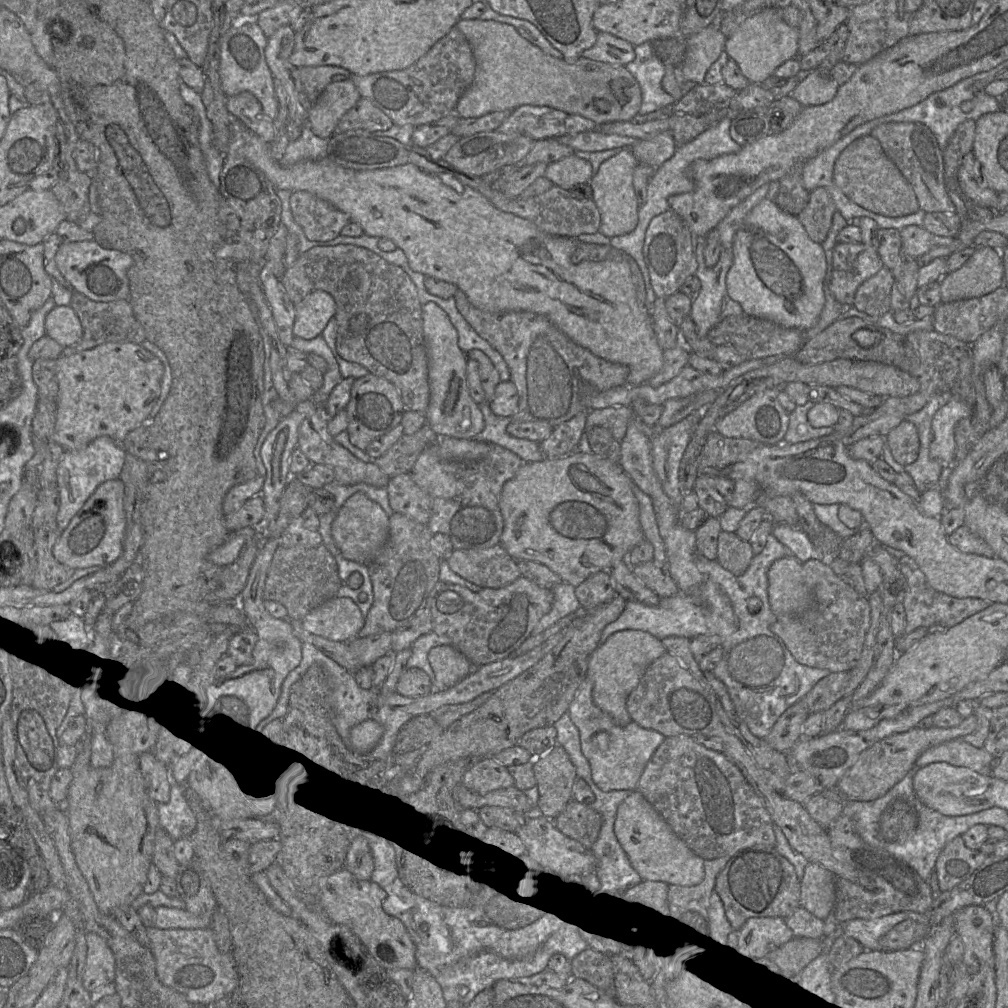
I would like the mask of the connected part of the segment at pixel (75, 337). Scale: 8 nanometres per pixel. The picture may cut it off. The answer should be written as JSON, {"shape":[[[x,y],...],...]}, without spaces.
{"shape":[[[56,306],[50,311],[45,320],[45,332],[63,348],[75,345],[83,335],[81,322],[69,306]]]}

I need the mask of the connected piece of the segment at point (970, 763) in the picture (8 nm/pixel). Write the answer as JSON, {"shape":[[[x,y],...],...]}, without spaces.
{"shape":[[[955,739],[924,751],[916,760],[915,767],[920,769],[933,763],[948,763],[969,768],[981,775],[990,775],[994,760],[984,748],[974,748],[964,739]]]}

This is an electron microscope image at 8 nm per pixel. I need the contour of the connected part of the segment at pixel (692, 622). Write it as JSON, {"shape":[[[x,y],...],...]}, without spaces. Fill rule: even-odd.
{"shape":[[[772,534],[768,535],[764,549],[753,556],[747,570],[738,576],[724,569],[717,561],[708,560],[701,554],[697,554],[696,565],[703,574],[704,580],[694,593],[678,592],[673,596],[661,598],[657,606],[627,601],[620,616],[603,629],[598,645],[603,645],[612,634],[623,630],[646,632],[660,641],[673,636],[692,639],[701,635],[718,635],[721,638],[723,655],[711,672],[726,686],[737,716],[747,725],[749,731],[757,738],[765,739],[779,717],[790,706],[804,698],[821,679],[831,674],[826,669],[798,663],[783,640],[770,629],[777,620],[777,616],[769,604],[768,571],[776,560],[788,556],[792,556],[791,551]],[[751,597],[761,600],[760,608],[754,612],[748,609],[748,600]]]}

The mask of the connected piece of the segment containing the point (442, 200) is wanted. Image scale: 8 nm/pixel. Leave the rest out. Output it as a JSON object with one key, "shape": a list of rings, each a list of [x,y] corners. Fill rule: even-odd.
{"shape":[[[232,115],[229,125],[229,131],[230,138],[227,149],[237,152],[243,152],[245,157],[251,163],[253,163],[255,167],[257,167],[264,173],[266,178],[273,184],[276,190],[289,190],[291,192],[307,191],[329,202],[340,211],[348,214],[350,216],[350,221],[359,224],[365,235],[390,239],[398,249],[401,249],[405,253],[409,267],[412,271],[455,285],[466,295],[469,302],[475,308],[492,313],[507,311],[527,311],[546,317],[569,339],[571,339],[573,342],[580,345],[581,347],[588,349],[594,355],[609,362],[627,366],[629,369],[629,375],[626,385],[628,386],[639,386],[645,384],[649,381],[649,379],[651,379],[661,370],[663,366],[664,351],[658,344],[650,310],[646,306],[642,305],[637,299],[630,265],[627,260],[585,260],[578,263],[573,263],[572,255],[574,254],[580,243],[577,238],[553,236],[550,234],[546,234],[529,220],[497,209],[476,189],[471,189],[470,187],[465,186],[464,184],[460,183],[450,176],[439,177],[437,175],[424,172],[413,164],[407,163],[384,169],[358,171],[340,166],[325,157],[320,160],[301,161],[292,166],[282,166],[280,162],[272,158],[269,143],[265,142],[257,134],[247,128],[241,120],[233,117]]]}

